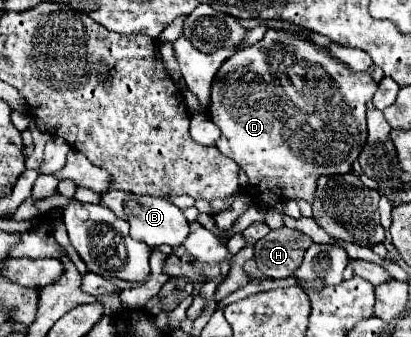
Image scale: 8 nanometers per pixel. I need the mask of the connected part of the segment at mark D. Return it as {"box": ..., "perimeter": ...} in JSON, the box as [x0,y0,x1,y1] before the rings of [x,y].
{"box":[208,28,378,202],"perimeter":[[[268,28],[260,42],[234,52],[214,76],[208,116],[222,132],[216,148],[240,164],[248,174],[252,192],[268,188],[284,200],[302,198],[312,202],[318,176],[346,174],[352,170],[350,164],[358,158],[366,142],[366,104],[376,90],[378,82],[368,72],[350,70],[310,40]]]}

